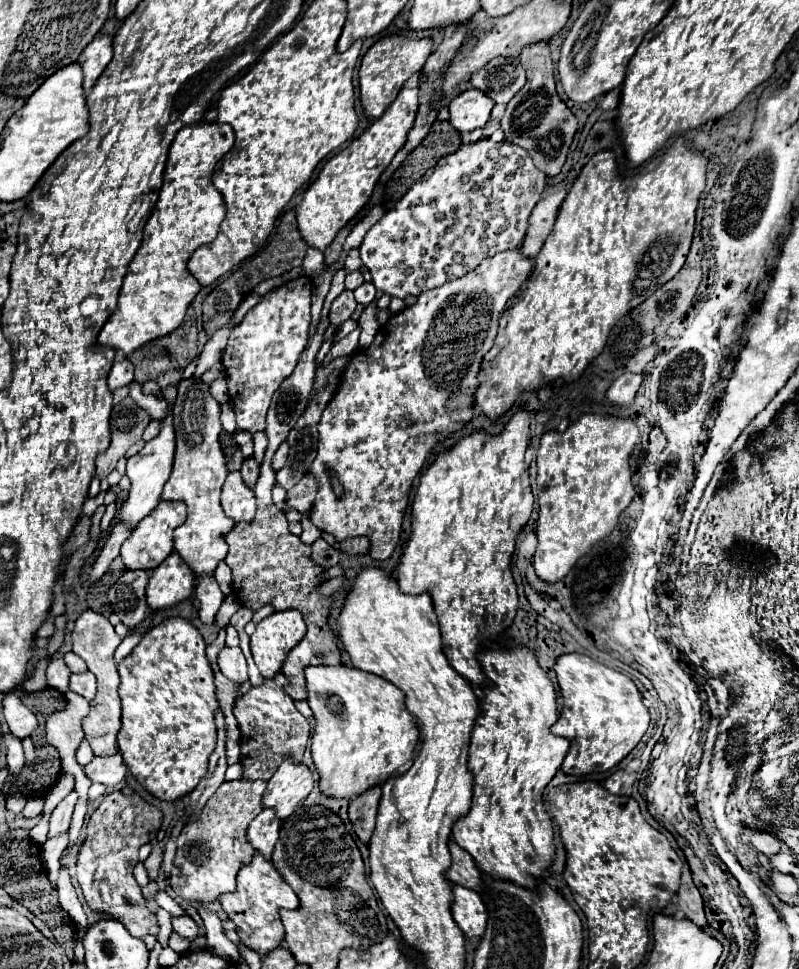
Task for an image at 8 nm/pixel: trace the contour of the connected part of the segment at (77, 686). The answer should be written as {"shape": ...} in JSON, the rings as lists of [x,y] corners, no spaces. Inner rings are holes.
{"shape":[[[84,672],[84,674],[72,674],[70,676],[70,690],[80,694],[82,698],[86,698],[88,702],[94,700],[96,696],[96,680],[90,672]]]}

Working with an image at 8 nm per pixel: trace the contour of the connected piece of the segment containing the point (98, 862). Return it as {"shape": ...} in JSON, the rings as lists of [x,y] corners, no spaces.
{"shape":[[[112,792],[104,796],[102,804],[90,816],[86,838],[78,852],[76,878],[90,910],[110,914],[136,938],[144,938],[148,934],[158,936],[156,916],[146,908],[146,900],[132,876],[132,870],[138,862],[140,846],[148,844],[150,832],[160,830],[160,826],[162,812],[156,806],[148,804],[138,794]]]}

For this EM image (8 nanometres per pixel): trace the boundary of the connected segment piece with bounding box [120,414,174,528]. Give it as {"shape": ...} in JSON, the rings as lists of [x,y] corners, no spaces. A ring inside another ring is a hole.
{"shape":[[[168,414],[164,418],[160,434],[156,438],[152,438],[150,442],[146,442],[146,446],[136,456],[128,458],[126,476],[130,478],[132,488],[130,488],[130,494],[128,494],[128,498],[120,510],[120,522],[122,524],[136,528],[136,524],[158,506],[160,496],[162,496],[162,488],[164,488],[164,484],[172,472],[172,462],[174,462],[174,426],[172,426],[172,414]]]}

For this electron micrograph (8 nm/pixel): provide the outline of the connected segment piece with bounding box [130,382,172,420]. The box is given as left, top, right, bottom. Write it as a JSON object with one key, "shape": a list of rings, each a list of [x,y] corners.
{"shape":[[[132,382],[130,384],[130,396],[136,400],[136,404],[140,408],[144,408],[154,420],[162,420],[166,416],[166,412],[170,412],[170,402],[166,400],[158,400],[158,398],[150,398],[150,396],[144,396],[142,390],[140,390],[140,384],[138,382]]]}

